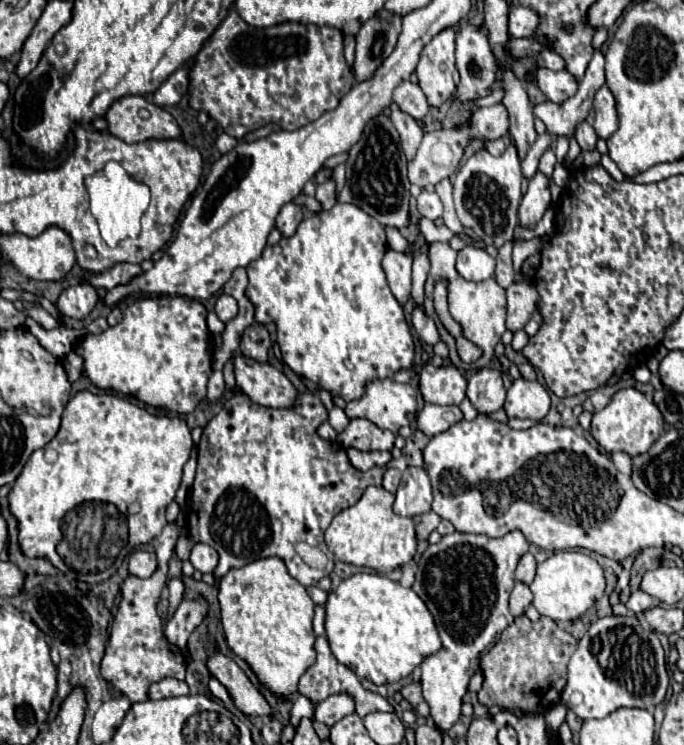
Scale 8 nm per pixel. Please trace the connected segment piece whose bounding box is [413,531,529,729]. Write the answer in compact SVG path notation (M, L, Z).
M455 531L451 535L445 535L437 545L429 545L419 559L413 591L425 601L427 609L431 611L439 637L443 641L443 647L437 653L425 657L421 663L423 697L429 703L431 717L435 719L439 729L449 729L459 719L461 699L467 693L471 677L479 671L479 659L499 641L499 635L515 621L509 611L509 595L515 585L515 567L521 555L527 553L527 547L529 543L519 531L507 533L499 539Z

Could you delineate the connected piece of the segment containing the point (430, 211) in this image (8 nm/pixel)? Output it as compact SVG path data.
M421 191L421 195L417 197L417 209L423 217L435 221L437 217L443 215L443 205L441 199L437 197L437 193L429 193L429 191Z

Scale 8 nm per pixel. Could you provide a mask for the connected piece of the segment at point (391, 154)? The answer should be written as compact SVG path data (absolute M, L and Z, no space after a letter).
M381 113L365 125L361 139L351 147L347 159L347 181L337 201L357 205L375 217L383 227L401 229L409 223L409 185L407 159L399 145L399 133L395 131L391 119Z

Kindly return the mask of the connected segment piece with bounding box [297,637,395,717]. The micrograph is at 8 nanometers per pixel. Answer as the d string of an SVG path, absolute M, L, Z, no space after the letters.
M319 637L317 641L315 641L315 651L317 651L317 661L301 675L301 679L299 679L299 687L297 687L297 691L299 691L299 695L305 695L307 699L311 699L315 705L319 705L323 699L327 699L329 695L333 695L333 693L349 693L355 701L357 701L357 715L359 717L365 717L365 715L369 715L371 711L381 711L381 713L393 713L395 709L393 709L393 705L385 699L385 697L381 697L379 693L373 693L373 691L367 691L363 685L361 685L361 681L359 681L359 677L349 669L349 667L345 667L345 665L341 665L335 657L333 657L333 653L331 653L331 649L329 649L329 643L327 643L327 639L325 637Z

